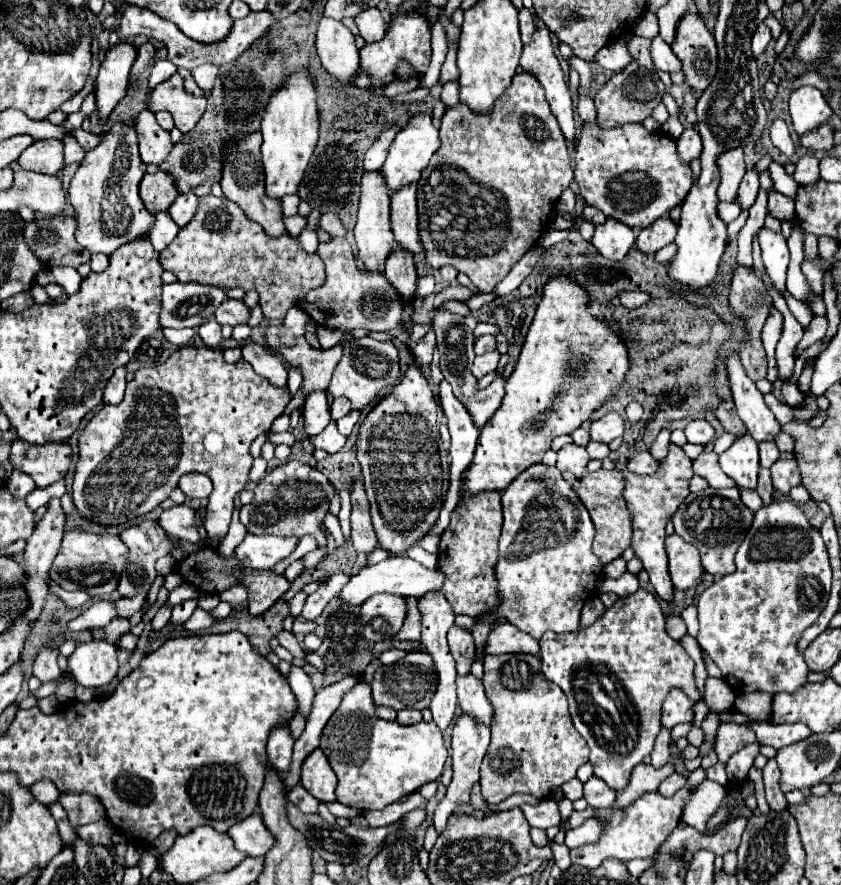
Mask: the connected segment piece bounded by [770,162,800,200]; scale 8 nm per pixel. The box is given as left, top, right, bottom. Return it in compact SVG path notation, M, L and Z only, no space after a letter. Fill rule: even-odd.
M772 162L772 164L770 164L770 174L772 174L772 180L774 180L774 190L778 190L778 192L782 192L784 196L788 196L788 198L794 200L794 196L796 196L800 184L798 184L792 176L788 176L788 174L784 172L784 166Z

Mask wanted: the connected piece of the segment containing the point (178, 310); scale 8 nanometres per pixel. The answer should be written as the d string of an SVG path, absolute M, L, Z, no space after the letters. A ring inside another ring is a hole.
M194 282L164 284L160 322L164 328L196 328L212 320L216 306L226 298L228 288Z

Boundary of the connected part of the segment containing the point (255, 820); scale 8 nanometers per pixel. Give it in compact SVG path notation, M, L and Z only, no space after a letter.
M252 814L248 816L248 820L234 824L228 834L234 840L236 848L248 856L264 856L276 844L276 838L268 834L268 828L260 814Z

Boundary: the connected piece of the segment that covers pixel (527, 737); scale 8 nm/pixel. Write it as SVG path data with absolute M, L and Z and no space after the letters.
M530 654L486 656L482 682L486 688L486 696L494 706L492 742L484 756L482 778L480 778L484 800L488 804L498 804L512 794L530 794L534 798L544 798L542 794L550 794L552 788L572 780L576 776L578 766L588 762L590 750L570 720L564 692L542 676L540 658Z

